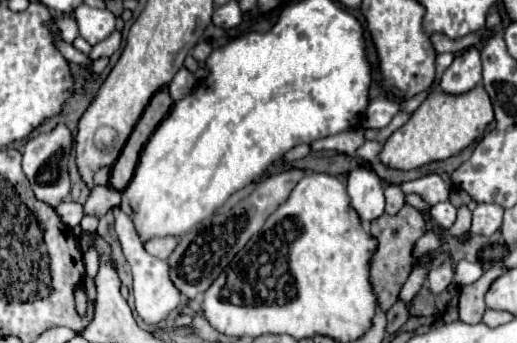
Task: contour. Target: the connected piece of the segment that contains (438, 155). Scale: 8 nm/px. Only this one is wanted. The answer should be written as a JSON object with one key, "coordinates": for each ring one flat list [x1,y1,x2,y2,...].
{"coordinates":[[476,85,474,89,460,95,450,95,442,89,436,89,410,115,410,119,388,137,378,157,384,165,402,171,410,171,432,161,444,161,452,155,458,155,472,141,476,141,486,131,492,119,492,103,482,85]]}

